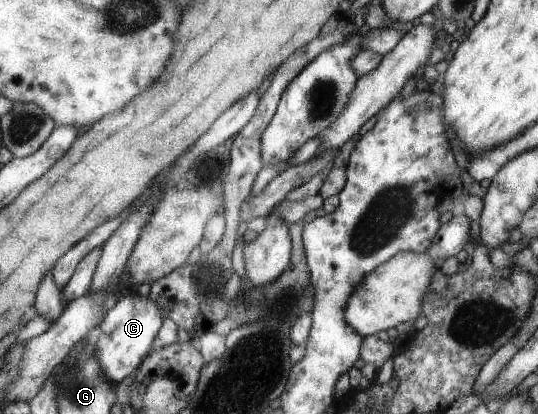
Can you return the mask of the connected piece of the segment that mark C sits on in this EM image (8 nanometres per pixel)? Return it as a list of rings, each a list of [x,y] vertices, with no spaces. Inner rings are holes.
[[[137,294],[118,296],[116,304],[106,311],[98,325],[101,338],[91,347],[99,358],[99,370],[104,372],[104,378],[119,383],[131,375],[152,352],[162,322],[157,306],[146,297]]]

